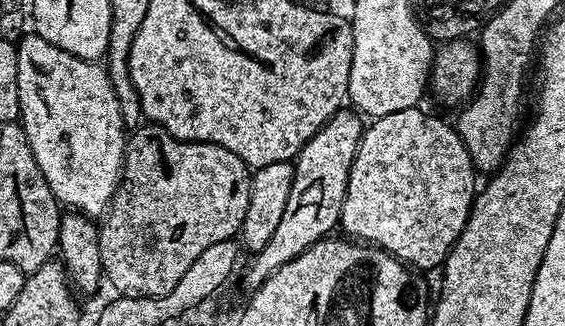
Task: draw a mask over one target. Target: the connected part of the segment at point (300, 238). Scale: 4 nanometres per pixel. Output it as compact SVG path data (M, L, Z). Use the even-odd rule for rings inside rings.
M341 108L299 151L294 160L294 184L290 184L290 198L286 200L282 220L266 248L255 251L253 258L256 259L244 274L248 288L260 286L270 275L278 272L282 264L294 260L294 256L306 252L310 244L329 237L339 227L350 168L364 131L364 122L361 121L361 115L353 109Z

